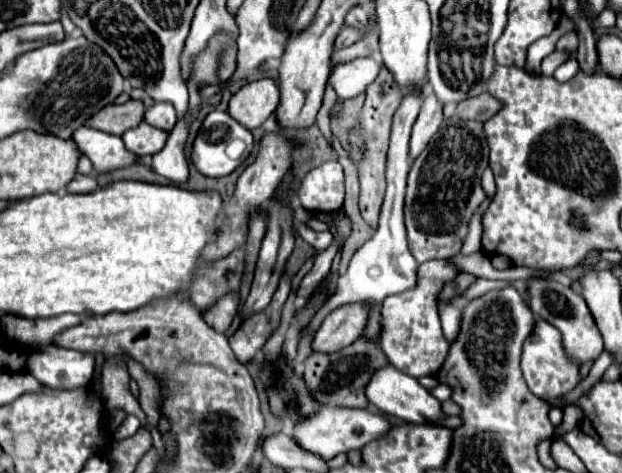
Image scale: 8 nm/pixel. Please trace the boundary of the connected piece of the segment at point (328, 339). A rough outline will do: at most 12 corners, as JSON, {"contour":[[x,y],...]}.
{"contour":[[367,303],[335,309],[313,337],[333,353],[363,333]]}

